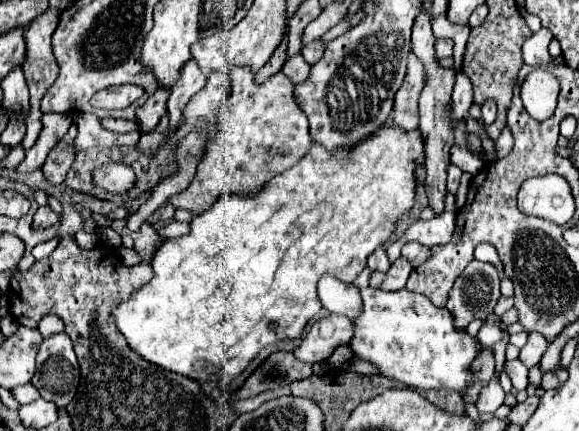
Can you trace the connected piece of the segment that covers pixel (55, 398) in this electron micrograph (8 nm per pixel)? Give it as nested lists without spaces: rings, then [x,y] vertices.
[[[57,333],[43,341],[31,383],[43,399],[53,401],[59,409],[71,403],[79,385],[79,363],[67,333]]]

